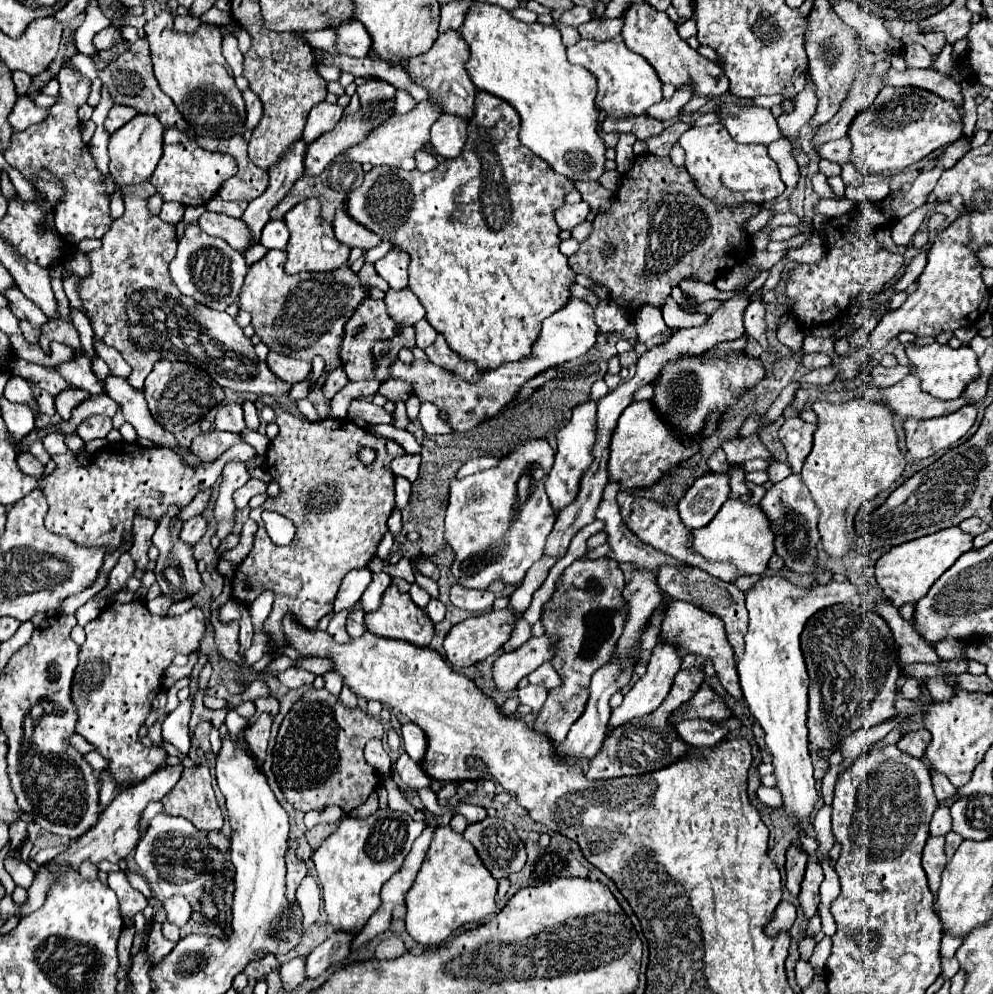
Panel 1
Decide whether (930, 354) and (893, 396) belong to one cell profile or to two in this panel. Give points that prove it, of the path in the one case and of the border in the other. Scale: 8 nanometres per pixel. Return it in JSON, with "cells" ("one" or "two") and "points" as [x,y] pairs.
{"cells":"two","points":[[909,374],[919,379],[920,388],[922,388],[923,391],[926,391],[929,395],[932,395],[937,399],[951,400],[960,398]]}

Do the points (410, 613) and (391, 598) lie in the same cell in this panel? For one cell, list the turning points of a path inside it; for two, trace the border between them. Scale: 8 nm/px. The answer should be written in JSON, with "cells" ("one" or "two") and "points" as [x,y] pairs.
{"cells":"one","points":[[400,608]]}

